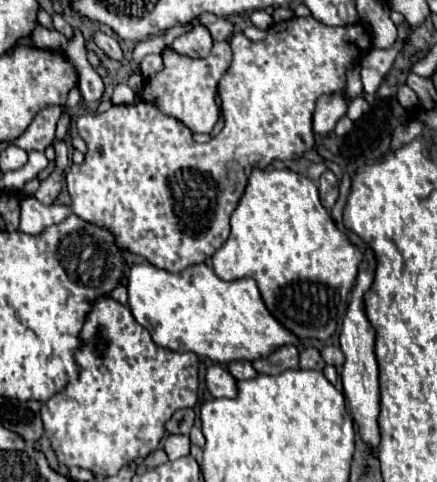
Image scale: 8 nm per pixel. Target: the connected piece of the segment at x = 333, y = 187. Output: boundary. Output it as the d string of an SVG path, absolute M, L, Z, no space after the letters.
M327 170L319 178L319 198L321 198L321 204L325 206L325 210L331 210L339 198L339 184L331 170Z

